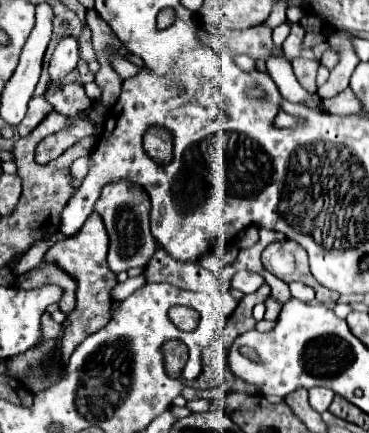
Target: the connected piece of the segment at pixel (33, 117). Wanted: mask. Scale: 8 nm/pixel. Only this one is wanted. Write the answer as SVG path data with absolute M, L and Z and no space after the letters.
M40 95L40 97L32 97L30 99L30 105L28 105L28 113L26 113L26 117L24 117L24 121L16 127L18 129L18 133L20 133L20 137L26 137L48 113L52 111L52 105L50 103L46 103L46 99L44 99L44 95Z

